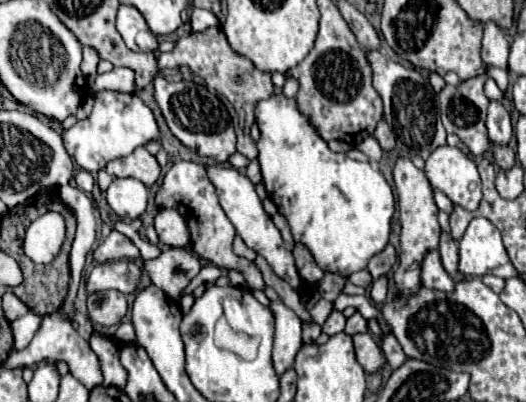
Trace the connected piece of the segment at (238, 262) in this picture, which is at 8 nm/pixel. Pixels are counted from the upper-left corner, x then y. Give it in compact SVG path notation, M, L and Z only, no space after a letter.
M191 161L173 163L173 167L163 177L163 183L161 183L161 187L155 195L155 205L157 207L175 207L185 217L189 231L191 231L193 251L199 257L203 257L203 259L207 259L207 261L211 261L217 267L223 267L227 271L231 271L231 269L241 271L251 289L259 289L259 291L265 289L265 281L261 277L261 271L255 267L255 263L233 253L231 243L233 243L233 237L235 237L235 227L227 219L225 211L221 209L215 187L207 179L205 167L201 163L191 163Z

